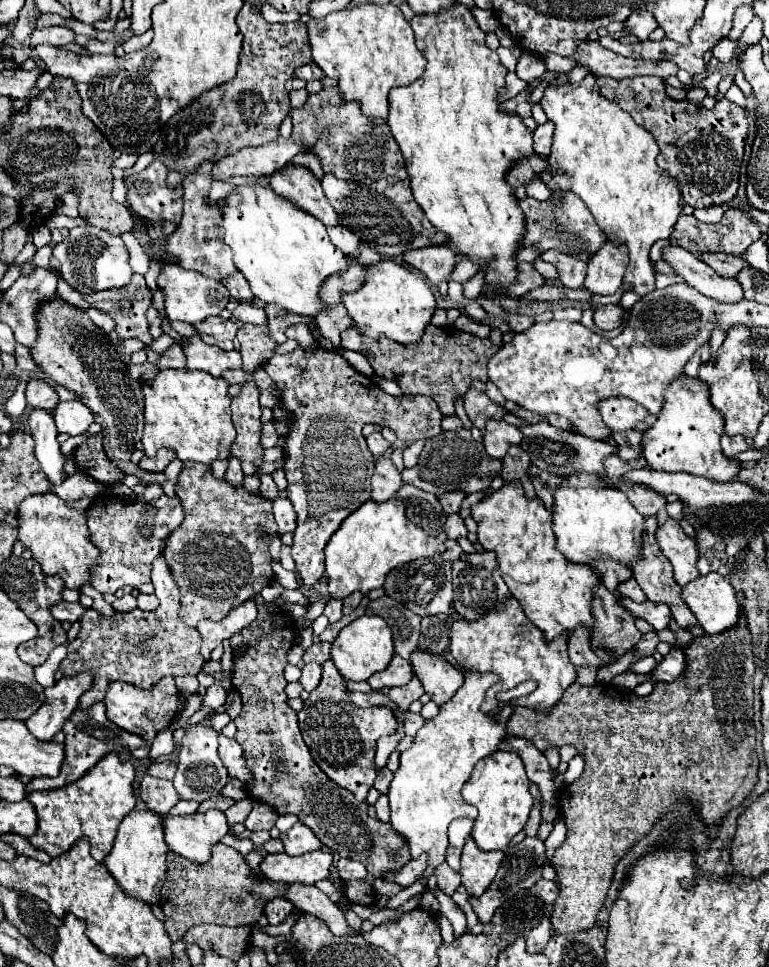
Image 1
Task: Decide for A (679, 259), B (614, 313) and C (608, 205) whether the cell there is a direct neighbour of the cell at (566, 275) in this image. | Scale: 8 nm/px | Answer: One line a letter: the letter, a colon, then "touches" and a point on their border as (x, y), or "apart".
A: apart
B: apart
C: apart

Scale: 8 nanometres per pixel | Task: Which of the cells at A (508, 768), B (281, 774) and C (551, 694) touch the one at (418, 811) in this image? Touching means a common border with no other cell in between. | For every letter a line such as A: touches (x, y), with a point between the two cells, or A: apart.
A: touches (468, 781)
B: touches (402, 838)
C: touches (524, 695)

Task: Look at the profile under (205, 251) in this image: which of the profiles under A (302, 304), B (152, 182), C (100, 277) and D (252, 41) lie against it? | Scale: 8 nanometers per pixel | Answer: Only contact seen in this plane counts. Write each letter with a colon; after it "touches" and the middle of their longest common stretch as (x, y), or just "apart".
A: touches (223, 235)
B: touches (182, 203)
C: apart
D: touches (196, 167)

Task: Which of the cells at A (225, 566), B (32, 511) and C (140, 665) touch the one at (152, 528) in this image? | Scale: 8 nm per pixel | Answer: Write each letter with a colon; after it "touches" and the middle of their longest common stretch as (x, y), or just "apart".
A: touches (178, 525)
B: touches (92, 544)
C: touches (151, 567)

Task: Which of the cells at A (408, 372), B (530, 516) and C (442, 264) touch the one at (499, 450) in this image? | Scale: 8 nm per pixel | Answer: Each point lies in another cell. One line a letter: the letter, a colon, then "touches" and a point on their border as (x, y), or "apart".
A: apart
B: apart
C: apart

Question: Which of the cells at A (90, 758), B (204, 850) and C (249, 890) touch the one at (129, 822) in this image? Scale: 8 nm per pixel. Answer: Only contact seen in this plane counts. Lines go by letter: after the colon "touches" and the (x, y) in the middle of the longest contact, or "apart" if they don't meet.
A: apart
B: touches (163, 834)
C: touches (165, 876)

